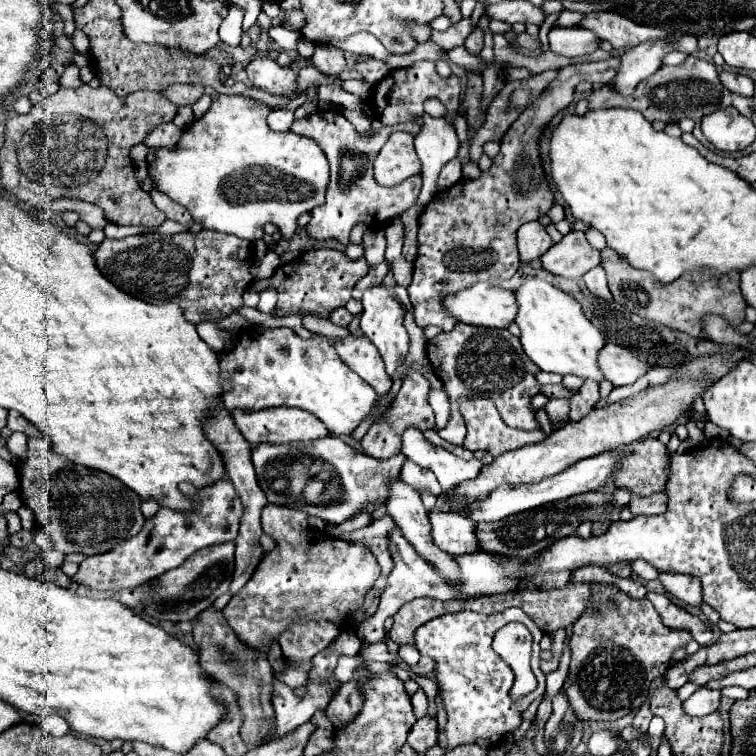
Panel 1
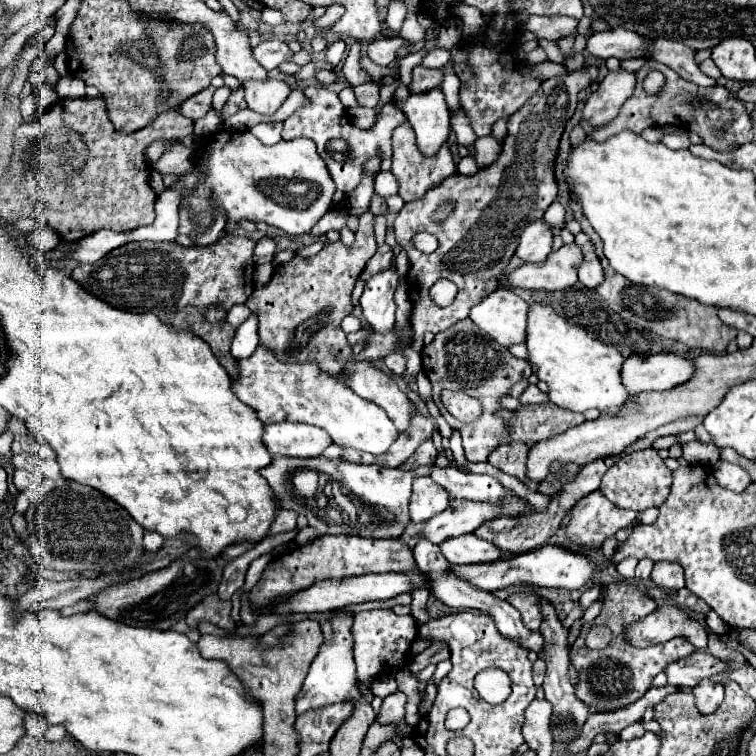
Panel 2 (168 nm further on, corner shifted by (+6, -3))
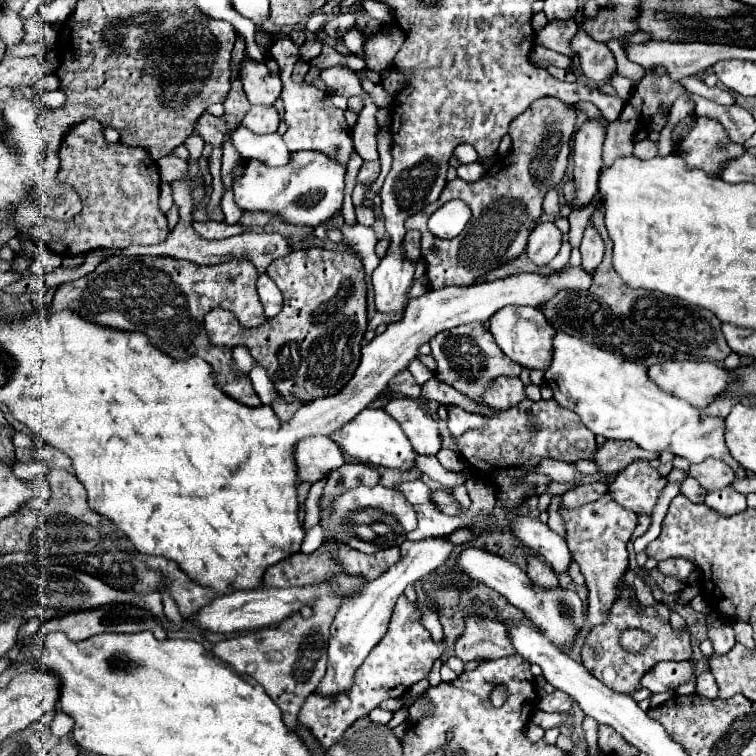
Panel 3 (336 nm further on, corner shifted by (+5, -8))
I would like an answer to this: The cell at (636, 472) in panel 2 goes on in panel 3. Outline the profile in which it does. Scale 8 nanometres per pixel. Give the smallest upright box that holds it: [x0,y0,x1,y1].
[608,460,668,514]

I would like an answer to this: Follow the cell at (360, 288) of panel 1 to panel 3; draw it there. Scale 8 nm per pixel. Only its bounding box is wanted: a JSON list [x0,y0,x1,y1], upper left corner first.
[404,230,420,260]

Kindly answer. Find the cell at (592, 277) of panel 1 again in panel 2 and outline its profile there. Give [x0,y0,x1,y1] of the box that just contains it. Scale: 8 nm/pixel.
[575,233,603,289]

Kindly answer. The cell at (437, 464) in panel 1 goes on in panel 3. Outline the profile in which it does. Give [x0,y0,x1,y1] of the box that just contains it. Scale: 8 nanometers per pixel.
[512,518,572,574]

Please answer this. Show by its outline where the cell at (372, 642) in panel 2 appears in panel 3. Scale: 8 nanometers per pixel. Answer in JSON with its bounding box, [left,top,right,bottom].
[298,594,448,748]

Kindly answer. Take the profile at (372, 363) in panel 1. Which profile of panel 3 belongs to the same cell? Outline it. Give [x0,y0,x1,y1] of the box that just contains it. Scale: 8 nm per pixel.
[384,396,442,456]

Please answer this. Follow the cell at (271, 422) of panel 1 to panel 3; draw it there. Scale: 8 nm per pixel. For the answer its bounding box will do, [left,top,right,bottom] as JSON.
[296,436,346,484]

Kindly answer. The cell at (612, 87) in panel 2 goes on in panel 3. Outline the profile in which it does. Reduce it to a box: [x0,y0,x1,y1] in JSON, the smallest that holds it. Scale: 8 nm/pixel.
[572,120,606,210]

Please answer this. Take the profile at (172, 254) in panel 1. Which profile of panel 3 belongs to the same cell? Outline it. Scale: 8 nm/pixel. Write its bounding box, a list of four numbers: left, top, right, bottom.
[46,256,266,406]

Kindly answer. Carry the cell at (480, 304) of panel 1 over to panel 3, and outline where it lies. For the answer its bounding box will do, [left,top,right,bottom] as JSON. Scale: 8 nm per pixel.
[490,306,556,370]

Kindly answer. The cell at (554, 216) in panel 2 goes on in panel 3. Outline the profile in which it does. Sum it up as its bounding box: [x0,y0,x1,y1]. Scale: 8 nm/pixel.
[544,188,560,216]

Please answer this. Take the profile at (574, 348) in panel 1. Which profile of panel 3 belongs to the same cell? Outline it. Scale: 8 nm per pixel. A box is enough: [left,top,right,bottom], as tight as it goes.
[544,332,746,478]

